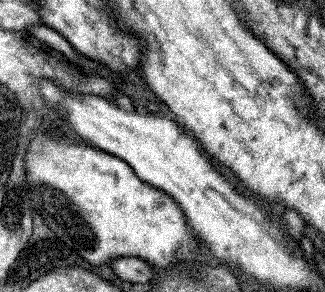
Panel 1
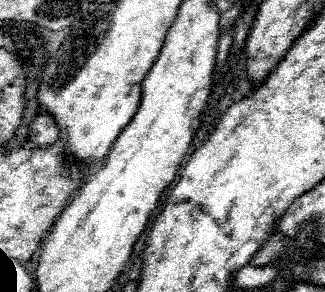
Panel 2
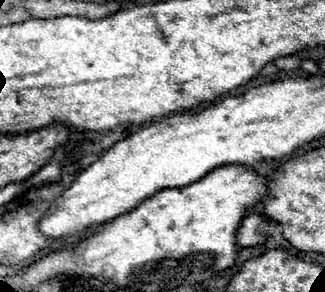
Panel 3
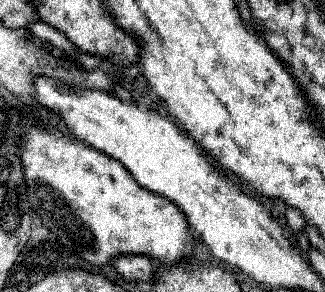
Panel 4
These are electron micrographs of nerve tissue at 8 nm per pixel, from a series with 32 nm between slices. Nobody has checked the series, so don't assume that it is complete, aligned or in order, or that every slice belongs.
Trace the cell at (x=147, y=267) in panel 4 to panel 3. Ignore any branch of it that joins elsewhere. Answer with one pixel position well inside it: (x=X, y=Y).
(x=254, y=231)

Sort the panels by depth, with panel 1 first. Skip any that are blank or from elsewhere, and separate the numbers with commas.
1, 4, 3, 2

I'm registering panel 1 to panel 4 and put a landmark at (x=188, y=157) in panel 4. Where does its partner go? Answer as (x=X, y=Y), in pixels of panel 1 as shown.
(x=187, y=154)

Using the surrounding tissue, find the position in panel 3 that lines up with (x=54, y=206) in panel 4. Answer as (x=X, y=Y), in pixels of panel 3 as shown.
(x=163, y=270)

